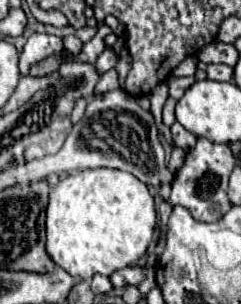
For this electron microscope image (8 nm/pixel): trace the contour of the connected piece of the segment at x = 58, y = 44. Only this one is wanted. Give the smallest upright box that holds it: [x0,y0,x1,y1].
[19,33,63,75]

